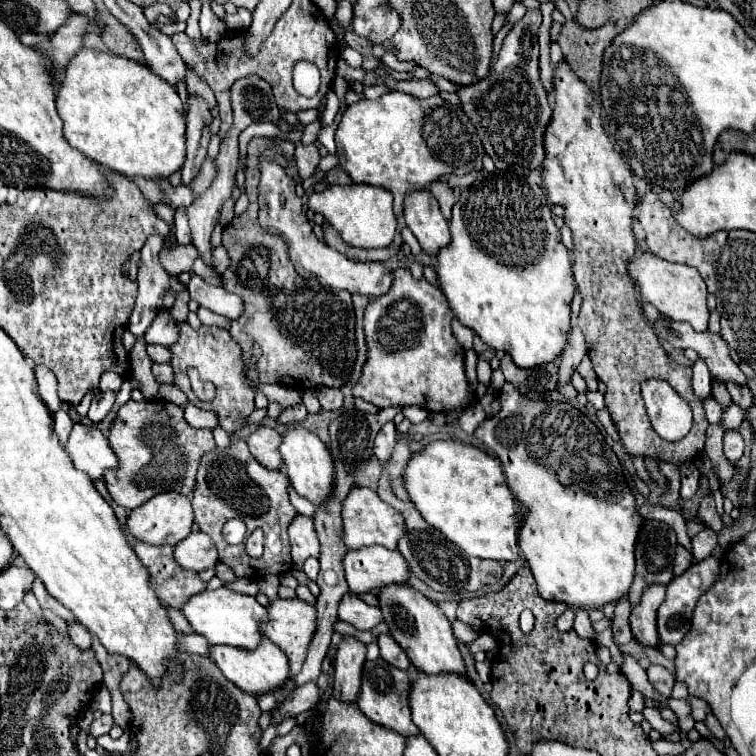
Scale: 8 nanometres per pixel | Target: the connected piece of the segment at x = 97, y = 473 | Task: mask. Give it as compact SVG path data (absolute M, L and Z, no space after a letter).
M79 423L73 425L65 445L67 455L79 471L89 473L91 479L101 479L105 469L117 467L117 457L111 451L107 437L97 429L87 429Z

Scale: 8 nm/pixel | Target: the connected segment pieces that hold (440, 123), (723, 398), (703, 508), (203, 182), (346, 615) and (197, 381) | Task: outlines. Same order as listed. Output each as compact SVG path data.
M397 91L385 93L375 101L359 99L349 105L337 123L335 143L337 165L353 183L379 185L393 193L399 231L405 227L403 197L407 191L429 189L429 185L441 177L481 169L485 153L469 117L459 105L445 103L439 95L419 99Z
M713 381L713 383L711 383L711 389L713 389L713 391L711 391L713 397L715 397L721 405L729 405L729 403L731 403L731 397L729 397L725 385L721 385L719 381Z
M705 495L705 497L701 499L701 505L699 505L697 515L701 517L701 521L703 521L705 527L713 529L713 531L719 535L719 529L721 529L723 521L721 521L721 517L719 517L717 511L715 511L715 501L713 501L711 495Z
M203 163L201 171L193 179L193 183L189 185L189 189L193 191L193 199L199 199L207 191L207 187L213 181L213 175L215 175L215 163Z
M345 593L339 603L339 621L347 621L361 631L373 629L383 619L377 607L363 603L355 593Z
M195 368L188 370L188 377L191 388L195 391L195 395L204 402L210 402L215 397L215 386L209 381L203 381L199 377L199 373Z

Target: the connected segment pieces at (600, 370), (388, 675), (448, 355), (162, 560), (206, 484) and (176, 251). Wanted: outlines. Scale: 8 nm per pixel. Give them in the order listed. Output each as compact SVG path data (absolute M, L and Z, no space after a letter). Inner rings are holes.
M559 61L555 67L553 97L553 115L543 135L545 161L541 165L541 177L549 203L565 209L565 223L573 231L577 255L575 285L583 297L577 323L587 341L587 355L597 377L607 385L605 405L627 453L641 457L649 455L659 461L681 465L705 447L705 431L709 423L701 399L693 395L691 367L677 365L667 357L651 325L647 325L641 315L635 285L627 273L627 259L637 249L631 229L637 203L631 169L605 132L601 107L593 93L565 61ZM653 377L665 379L693 411L693 427L689 435L677 443L663 441L647 419L641 399L641 383Z
M383 659L367 661L363 667L361 691L357 697L357 705L373 723L391 727L393 731L397 731L401 735L417 735L419 729L411 721L411 709L409 709L409 701L407 701L409 685L411 685L411 677L407 671L401 671L401 669L385 663Z
M407 267L395 269L391 289L381 297L369 299L365 307L363 333L367 343L367 361L359 381L353 387L353 397L361 397L381 409L417 405L431 413L443 415L463 411L471 403L475 403L477 395L465 377L463 349L451 333L451 319L453 313L439 287L431 285L427 279L415 279Z
M129 537L129 543L139 555L139 561L151 577L151 587L157 591L157 597L163 605L181 609L181 605L195 593L205 589L205 583L197 577L195 571L185 571L173 561L171 545L147 545L139 539Z
M239 437L231 439L231 445L227 449L215 447L213 451L207 451L205 457L201 457L201 463L197 469L197 483L191 493L195 521L201 527L201 531L213 539L219 551L219 561L229 565L237 577L259 579L263 575L285 575L293 569L291 547L287 539L287 525L297 515L297 511L289 503L287 487L289 487L289 477L279 469L271 471L263 467L261 463L257 463L253 455L249 453L247 443ZM233 517L243 519L243 523L247 525L247 531L253 531L257 527L263 529L265 553L261 559L249 557L243 545L239 547L221 545L221 527L227 519L233 519Z
M175 245L173 249L163 247L161 249L161 267L169 273L169 275L179 275L183 271L191 271L193 261L199 257L197 249L193 245Z

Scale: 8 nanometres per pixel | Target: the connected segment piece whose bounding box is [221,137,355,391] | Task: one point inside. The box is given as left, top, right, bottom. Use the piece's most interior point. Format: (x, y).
(306, 331)

